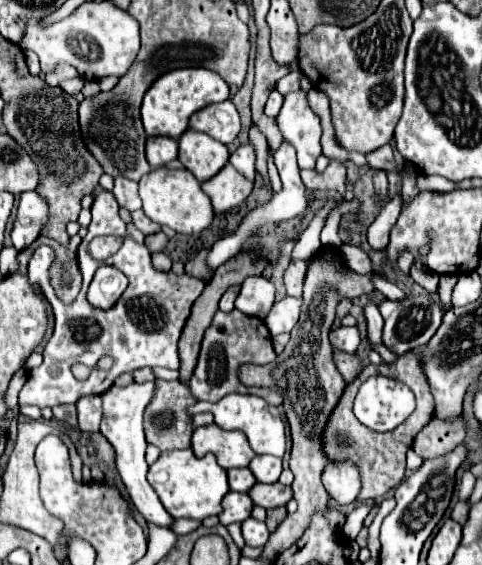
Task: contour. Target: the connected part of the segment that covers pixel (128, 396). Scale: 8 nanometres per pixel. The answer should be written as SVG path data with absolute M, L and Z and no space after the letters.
M132 383L128 387L116 387L116 385L110 387L110 391L102 393L104 421L102 421L100 433L108 439L108 443L112 445L112 449L116 453L116 465L118 465L120 477L130 493L132 505L136 505L136 509L144 515L146 521L152 521L162 527L170 527L170 523L172 523L170 513L164 509L158 495L154 495L152 485L146 481L148 465L144 459L146 439L144 439L142 415L144 415L144 409L152 397L154 397L154 383Z

